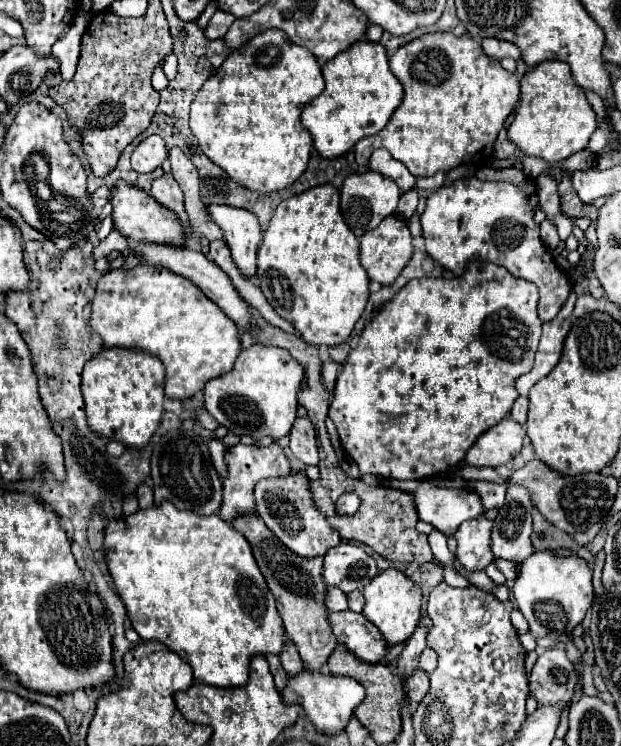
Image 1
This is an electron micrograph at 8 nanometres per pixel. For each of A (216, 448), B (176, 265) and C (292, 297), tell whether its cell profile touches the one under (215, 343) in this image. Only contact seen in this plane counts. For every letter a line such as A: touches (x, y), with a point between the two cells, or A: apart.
A: apart
B: touches (200, 288)
C: apart

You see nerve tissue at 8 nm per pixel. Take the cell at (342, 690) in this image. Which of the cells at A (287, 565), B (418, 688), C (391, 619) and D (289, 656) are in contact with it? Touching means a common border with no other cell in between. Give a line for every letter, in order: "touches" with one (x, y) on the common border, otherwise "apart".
A: touches (313, 669)
B: apart
C: apart
D: touches (296, 673)

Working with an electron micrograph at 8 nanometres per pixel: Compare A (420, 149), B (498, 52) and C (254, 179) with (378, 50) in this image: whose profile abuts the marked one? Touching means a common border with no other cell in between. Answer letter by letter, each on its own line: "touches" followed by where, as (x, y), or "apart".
A: touches (395, 108)
B: apart
C: touches (307, 103)

